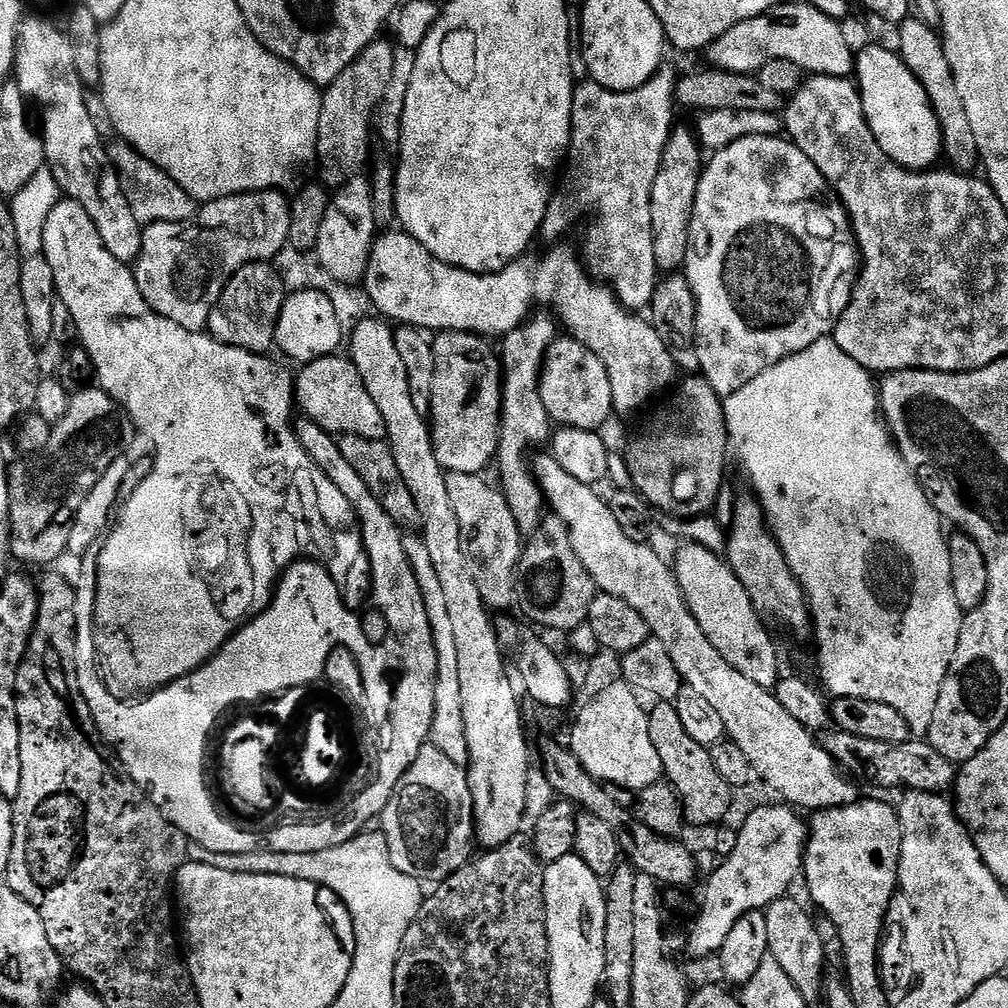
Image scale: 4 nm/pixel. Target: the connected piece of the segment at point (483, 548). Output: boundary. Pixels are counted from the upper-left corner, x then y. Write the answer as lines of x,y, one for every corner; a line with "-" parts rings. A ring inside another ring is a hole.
480,474
446,475
446,490
458,514
458,526
462,530
462,550
466,554
466,566
474,574
478,594
482,594
485,604
492,610
508,610
517,603
516,567
522,551
522,533
503,491
495,483
487,484

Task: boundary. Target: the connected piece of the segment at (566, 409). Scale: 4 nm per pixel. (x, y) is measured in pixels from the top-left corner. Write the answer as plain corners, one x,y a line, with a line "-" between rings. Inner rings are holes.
557,338
544,359
540,375
542,403
557,425
595,432
614,416
612,387
606,366
582,342
571,338

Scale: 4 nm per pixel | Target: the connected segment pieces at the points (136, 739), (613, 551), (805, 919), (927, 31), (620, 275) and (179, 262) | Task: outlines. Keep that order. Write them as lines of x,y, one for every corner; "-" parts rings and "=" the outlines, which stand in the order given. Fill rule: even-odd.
307,418
297,419
294,427
302,450
306,450
316,468
322,470
322,474
326,474
326,478
330,478
330,482
334,482
334,486
338,486
342,494
346,494
346,502
350,502
352,511
356,514
360,536
364,541
369,565
372,567
370,606
373,606
375,620
368,620
365,624
360,621
361,613
348,608
341,591
336,583
329,579
323,564
299,560
280,577
272,603
259,616
252,617
243,628
229,629
223,648
215,653
208,652
208,657
212,659
209,667
174,688
162,688
153,697
147,698
140,708
120,705
114,702
114,698
106,695
94,670
98,659
95,651
80,650
76,654
78,690
90,710
97,732
109,745
112,743
116,747
115,755
118,760
120,755
119,763
123,771
144,791
152,805
169,822
188,835
191,843
200,844
222,854
238,854
245,849
252,850
257,847
252,836
242,837
242,825
236,824
236,820
242,818
236,816
236,812
240,812
240,808
236,808
240,800
244,800
244,804
252,800
252,808
248,808
248,812
256,816
256,808
260,808
260,816
264,816
264,808
268,808
268,804
276,804
276,800
264,800
264,794
276,792
276,788
284,788
284,784
296,784
296,780
288,780
288,776
280,772
280,764
286,764
286,760
282,758
228,760
226,750
258,750
258,746
264,744
262,726
272,728
270,732
274,734
276,724
282,722
280,716
284,716
284,712
280,712
284,704
276,704
276,700
280,700
276,692
280,692
281,687
288,687
288,684
300,683
317,676
317,672
326,668
336,641
345,643
348,652
361,668
361,676
364,679
362,704
368,707
368,716
377,732
376,774
374,780
339,813
331,813
317,822
283,823
267,833
267,851
314,854
314,850
330,850
330,846
340,846
365,831
367,826
371,825
368,823
372,819
383,815
393,796
396,783
414,762
414,758
432,734
438,654
434,650
434,634
426,618
426,602
422,598
418,578
414,578
410,558
406,558
405,533
395,524
394,519
386,514
383,502
370,492
369,486
366,486
357,470
346,462
333,433
322,430
318,422
-
261,692
268,692
268,700
252,700
248,740
232,740
232,744
228,744
228,740
224,740
224,736
228,736
228,716
216,714
228,701
257,696
-
198,694
200,703
193,704
-
182,712
188,712
189,717
183,719
178,716
-
206,732
207,762
204,758
204,748
201,748
-
226,762
248,764
244,764
246,768
239,772
242,776
234,778
-
264,768
270,770
270,778
276,778
276,788
260,788
260,784
264,784
-
220,772
228,772
228,788
234,788
234,784
238,788
248,788
248,792
244,792
240,800
232,800
232,816
224,816
224,804
228,804
228,800
224,800
224,796
216,800
216,792
224,792
224,788
216,788
216,776
220,776
-
244,776
252,778
254,782
242,782
=
551,454
538,456
534,460
534,471
536,480
540,483
540,489
544,491
547,507
555,516
562,518
562,522
566,522
570,530
570,542
574,546
574,554
578,554
582,566
586,566
597,589
603,595
622,598
622,602
634,606
634,610
638,610
638,614
646,618
649,633
658,642
662,642
666,650
670,650
670,658
674,661
674,667
677,668
681,681
687,687
688,684
692,687
689,688
691,695
705,700
708,707
713,708
722,717
722,726
727,739
735,742
741,748
742,754
746,754
746,762
750,762
753,773
759,779
761,776
780,795
777,797
781,801
800,810
805,810
804,808
823,810
841,808
844,804
855,804
858,799
855,788
857,785
850,782
849,777
832,761
830,754
826,754
819,739
804,728
802,722
790,718
790,714
786,714
785,708
782,707
782,702
778,702
778,698
769,689
758,686
758,682
753,682
750,678
745,678
738,670
734,670
734,666
730,666
730,662
726,662
726,658
722,658
722,654
718,654
718,650
714,650
710,638
702,634
702,626
698,626
698,618
694,618
694,614
688,609
686,598
676,581
673,565
669,561
667,564
655,552
655,547
639,544
634,542
634,538
628,537
622,531
622,526
618,526
618,521
612,513
611,503
605,497
603,500
596,493
599,491
593,485
578,482
578,478
566,474
566,470
558,466
558,462
=
793,898
775,900
764,912
766,918
766,938
768,954
786,970
787,977
797,987
802,998
809,1002
819,1001
826,983
826,965
822,950
822,941
816,929
817,921
=
909,18
899,25
900,48
898,55
906,67
922,82
922,90
930,98
932,108
940,123
940,133
944,139
943,155
953,169
965,174
973,171
972,167
980,164
978,142
974,142
974,130
970,130
970,118
966,118
966,106
962,106
962,97
958,94
958,86
954,82
954,74
950,70
950,62
946,58
946,50
941,33
937,29
926,26
926,22
=
660,67
652,75
650,82
633,92
612,92
601,84
595,84
591,78
585,79
585,84
575,85
572,94
572,141
568,143
566,157
569,180
557,192
555,189
551,193
539,231
541,237
560,240
579,220
596,216
584,236
583,263
597,281
606,282
607,287
616,293
616,299
629,310
647,309
652,303
658,283
658,269
654,258
652,191
654,178
658,178
662,154
666,150
666,142
674,127
672,108
677,107
678,72
668,67
=
283,191
247,192
207,201
186,222
147,225
142,234
142,250
134,265
142,298
146,298
148,305
158,314
162,314
162,318
191,332
204,332
214,306
220,301
220,296
228,285
228,279
247,264
275,261
275,256
283,248
289,247
291,209
289,197

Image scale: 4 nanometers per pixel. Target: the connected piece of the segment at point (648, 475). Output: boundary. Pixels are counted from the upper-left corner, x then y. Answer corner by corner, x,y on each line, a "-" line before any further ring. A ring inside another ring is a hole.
685,375
679,381
675,392
676,397
673,398
672,405
665,412
658,413
653,420
645,422
644,429
629,442
628,452
625,451
623,457
628,463
635,491
639,492
657,513
681,516
681,521
687,522
694,516
709,515
715,509
717,500
721,499
723,492
720,491
724,488
724,471
728,468
728,460
730,464
730,449
724,400
716,393
714,386
710,386
704,375

